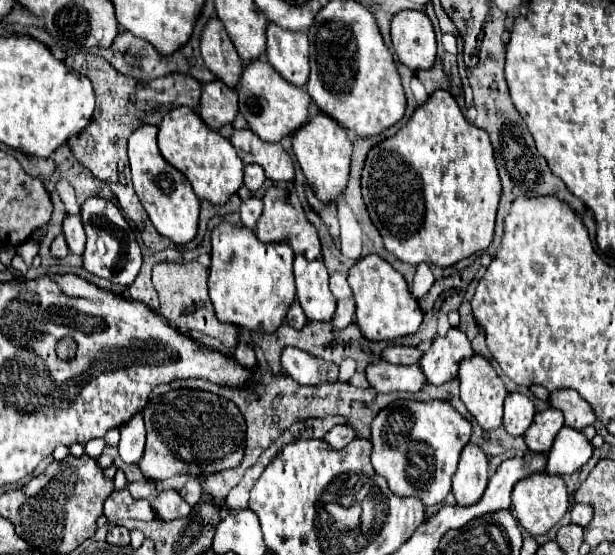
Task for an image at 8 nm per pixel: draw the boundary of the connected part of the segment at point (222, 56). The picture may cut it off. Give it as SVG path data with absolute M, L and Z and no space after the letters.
M210 18L200 34L200 52L206 68L218 76L226 86L236 86L240 80L242 58L238 56L226 28L218 18Z

